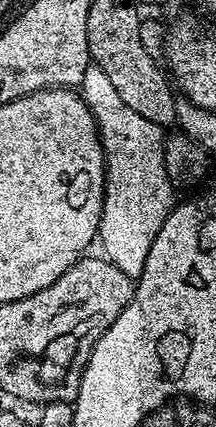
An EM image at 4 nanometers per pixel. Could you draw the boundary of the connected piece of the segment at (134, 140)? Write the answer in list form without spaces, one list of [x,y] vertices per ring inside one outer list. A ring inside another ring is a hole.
[[[90,62],[84,71],[84,79],[81,80],[78,91],[93,113],[94,121],[98,125],[102,152],[106,157],[105,199],[102,204],[101,222],[98,224],[98,241],[100,245],[102,243],[103,256],[114,266],[119,267],[124,274],[136,279],[143,273],[143,265],[148,257],[148,251],[151,250],[152,242],[176,204],[176,190],[168,179],[163,163],[166,133],[163,126],[152,123],[150,119],[144,118],[133,111],[132,107],[128,107],[117,94],[116,87],[109,82],[108,75],[105,75],[94,62]]]

